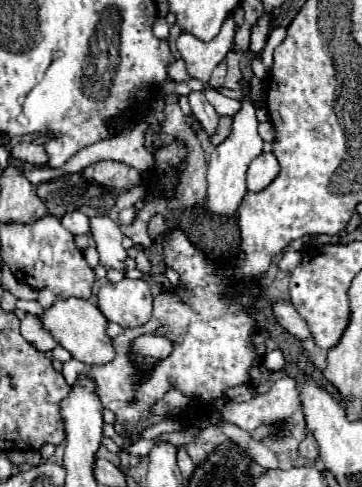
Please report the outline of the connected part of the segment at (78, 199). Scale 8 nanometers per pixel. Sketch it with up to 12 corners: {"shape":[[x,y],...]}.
{"shape":[[65,174],[37,186],[47,214],[111,210],[117,192]]}

